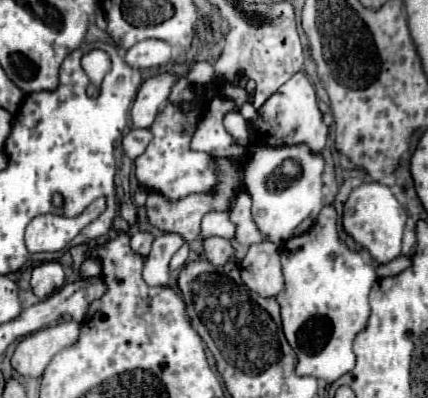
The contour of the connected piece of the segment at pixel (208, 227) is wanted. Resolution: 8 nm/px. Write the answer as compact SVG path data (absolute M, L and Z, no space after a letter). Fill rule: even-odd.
M210 212L203 217L199 240L203 241L212 236L222 236L226 240L234 238L234 228L226 212Z

